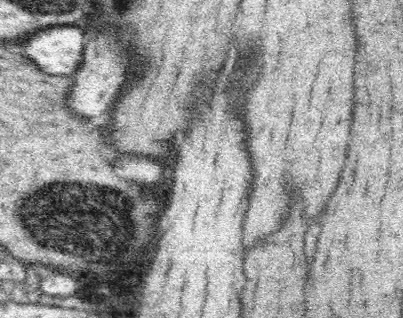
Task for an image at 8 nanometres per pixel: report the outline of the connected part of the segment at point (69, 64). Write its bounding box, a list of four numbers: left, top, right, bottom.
[22,27,84,75]

